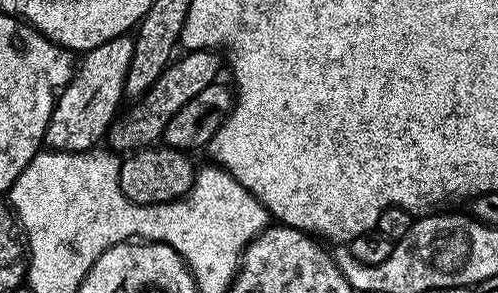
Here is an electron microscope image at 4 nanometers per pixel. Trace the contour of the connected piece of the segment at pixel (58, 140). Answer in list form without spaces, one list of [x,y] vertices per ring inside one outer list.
[[[130,34],[118,35],[105,41],[105,45],[97,45],[78,60],[75,73],[58,94],[55,108],[47,123],[43,144],[48,150],[85,152],[96,148],[104,140],[125,97],[124,80],[129,61],[133,61],[134,44],[134,38]]]

